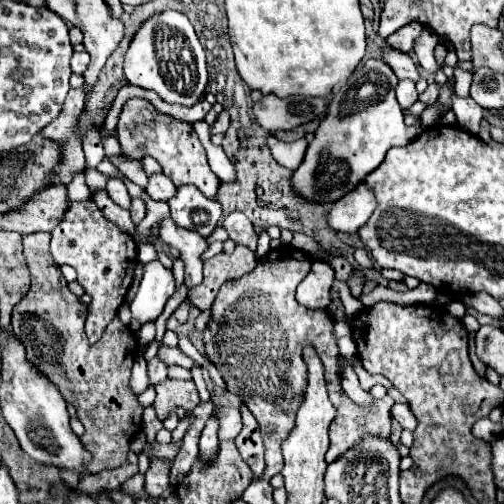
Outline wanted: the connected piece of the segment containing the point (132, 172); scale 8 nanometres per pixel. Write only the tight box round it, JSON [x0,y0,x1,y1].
[109,155,147,189]

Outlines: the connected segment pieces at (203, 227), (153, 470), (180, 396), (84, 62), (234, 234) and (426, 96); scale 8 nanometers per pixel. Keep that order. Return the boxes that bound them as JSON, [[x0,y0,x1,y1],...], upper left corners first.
[[169,185,223,237],[144,457,174,498],[153,379,199,421],[71,51,89,75],[221,213,257,249],[419,83,439,107]]

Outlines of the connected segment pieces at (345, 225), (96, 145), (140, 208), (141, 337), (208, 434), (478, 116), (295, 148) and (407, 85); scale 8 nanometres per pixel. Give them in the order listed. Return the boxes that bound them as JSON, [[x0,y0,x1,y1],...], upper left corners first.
[[327,183,375,233],[83,123,105,167],[131,199,145,225],[137,323,155,345],[199,407,219,461],[451,90,487,135],[269,137,307,171],[397,81,417,109]]

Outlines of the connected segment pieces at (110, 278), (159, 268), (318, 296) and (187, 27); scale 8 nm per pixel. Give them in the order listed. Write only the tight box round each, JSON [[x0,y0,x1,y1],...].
[[51,201,137,343],[131,261,175,323],[297,261,335,309],[125,9,207,103]]

